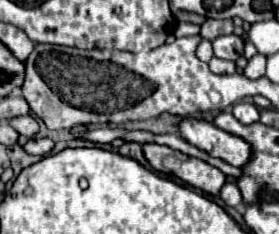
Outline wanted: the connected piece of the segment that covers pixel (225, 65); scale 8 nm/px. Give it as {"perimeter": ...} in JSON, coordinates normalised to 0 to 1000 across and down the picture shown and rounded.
{"perimeter":[[[756,248],[749,291],[756,291],[771,316],[842,316],[842,308],[849,308],[842,265],[828,265],[828,256],[792,256],[792,248]]]}

